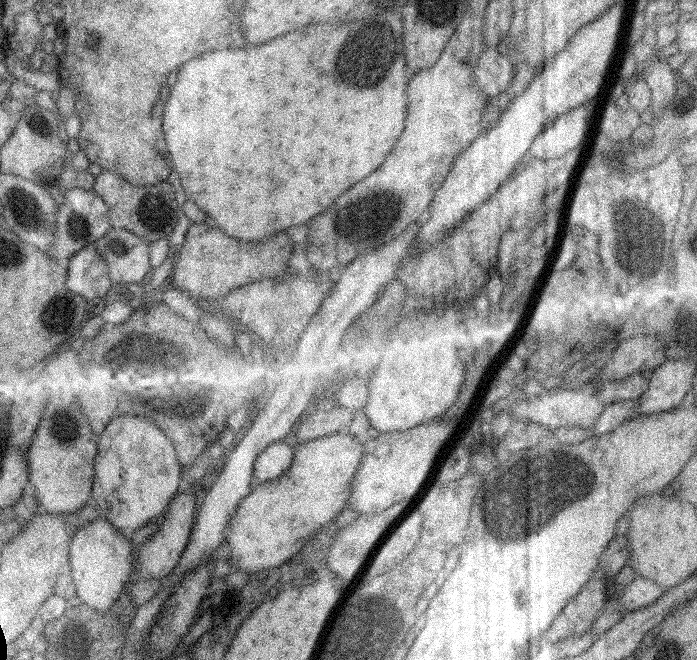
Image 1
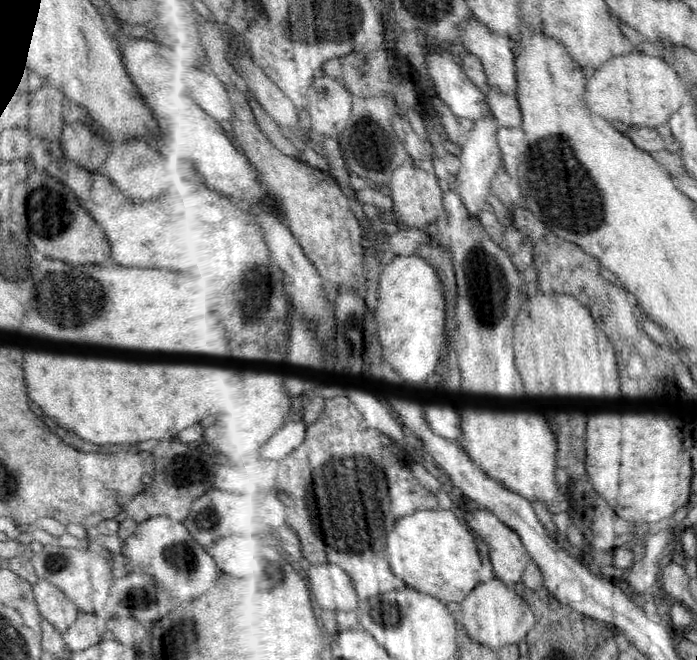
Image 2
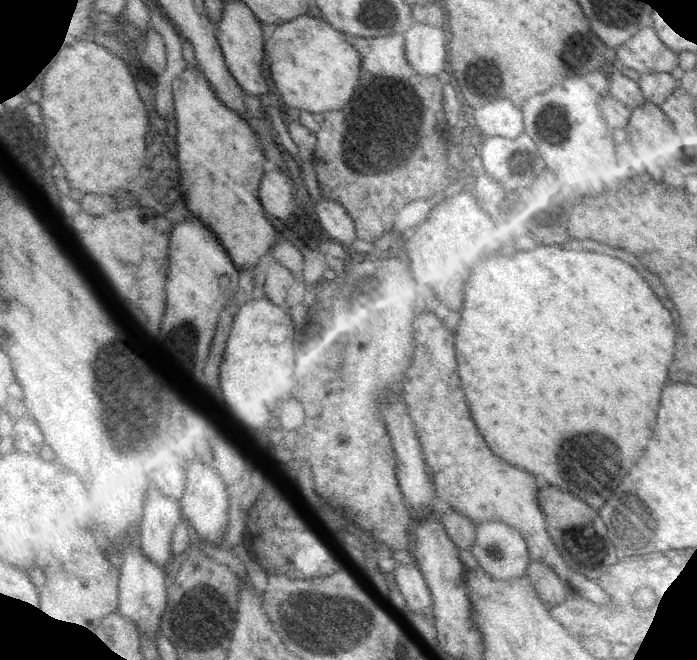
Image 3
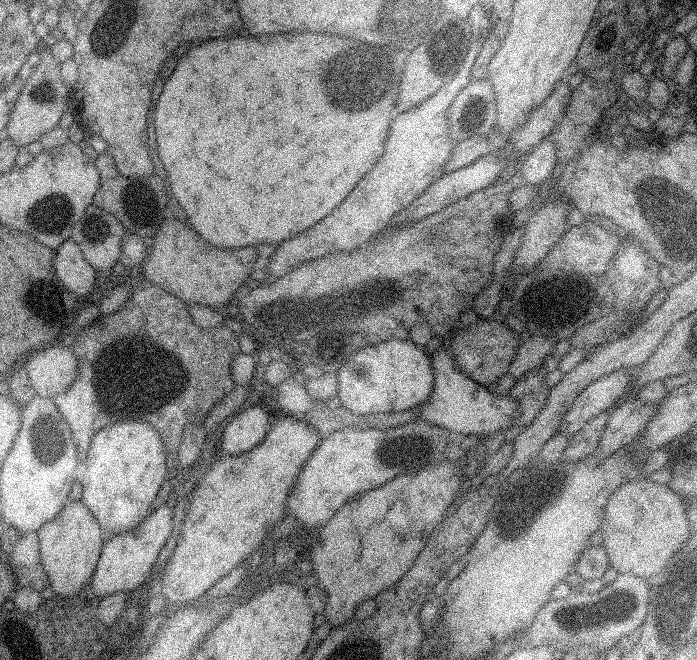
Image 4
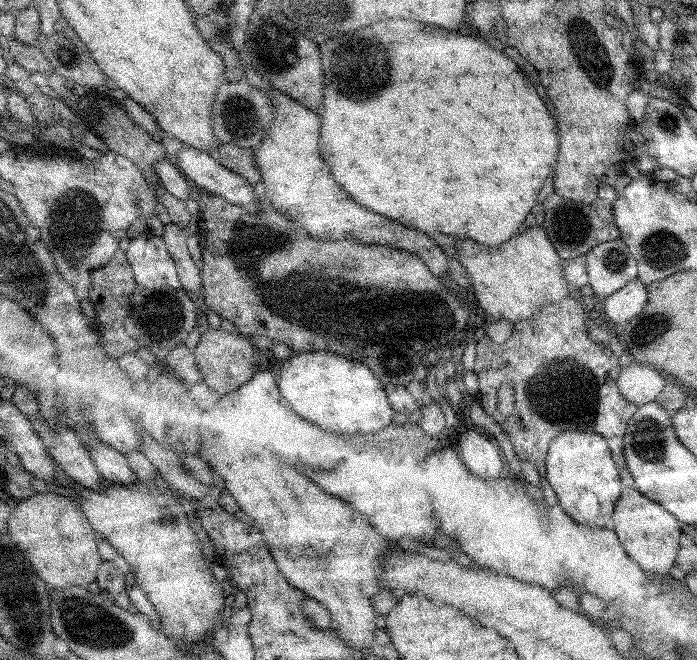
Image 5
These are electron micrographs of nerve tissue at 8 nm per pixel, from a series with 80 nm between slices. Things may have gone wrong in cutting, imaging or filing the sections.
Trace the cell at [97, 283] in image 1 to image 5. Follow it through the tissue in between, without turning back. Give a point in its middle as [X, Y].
[626, 303]

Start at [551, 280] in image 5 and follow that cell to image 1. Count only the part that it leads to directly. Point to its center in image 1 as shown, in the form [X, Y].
[209, 264]

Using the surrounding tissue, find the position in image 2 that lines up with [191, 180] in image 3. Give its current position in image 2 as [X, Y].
[533, 426]

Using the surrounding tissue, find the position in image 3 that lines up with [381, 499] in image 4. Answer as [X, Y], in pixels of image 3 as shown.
[151, 295]

